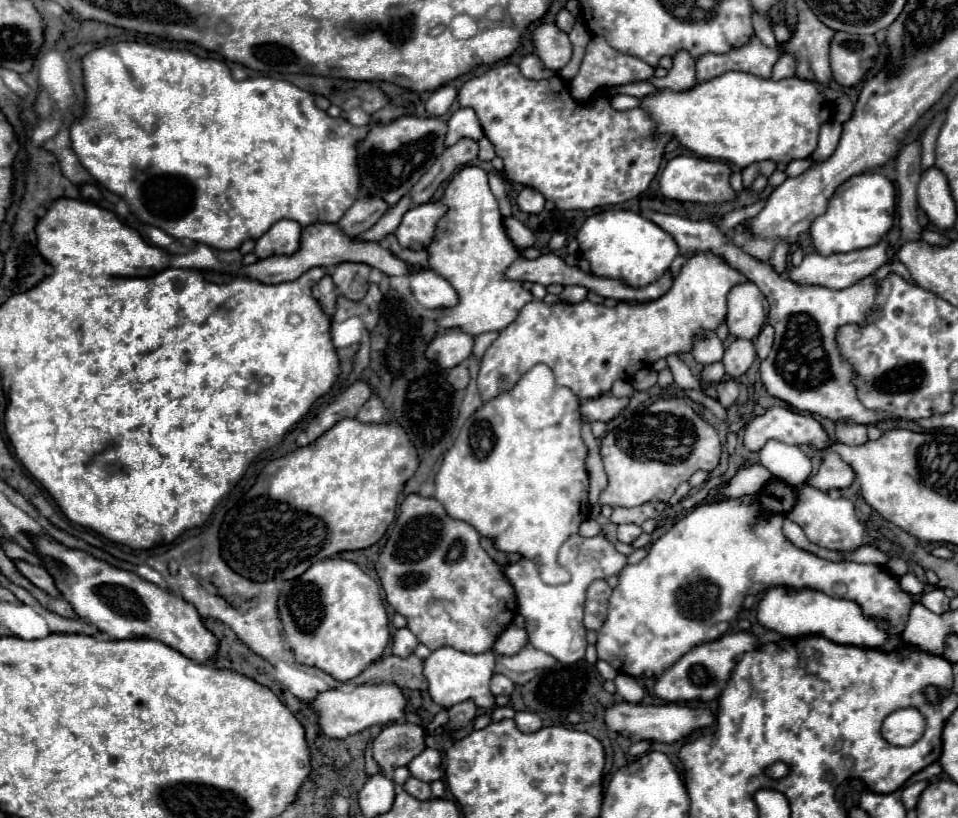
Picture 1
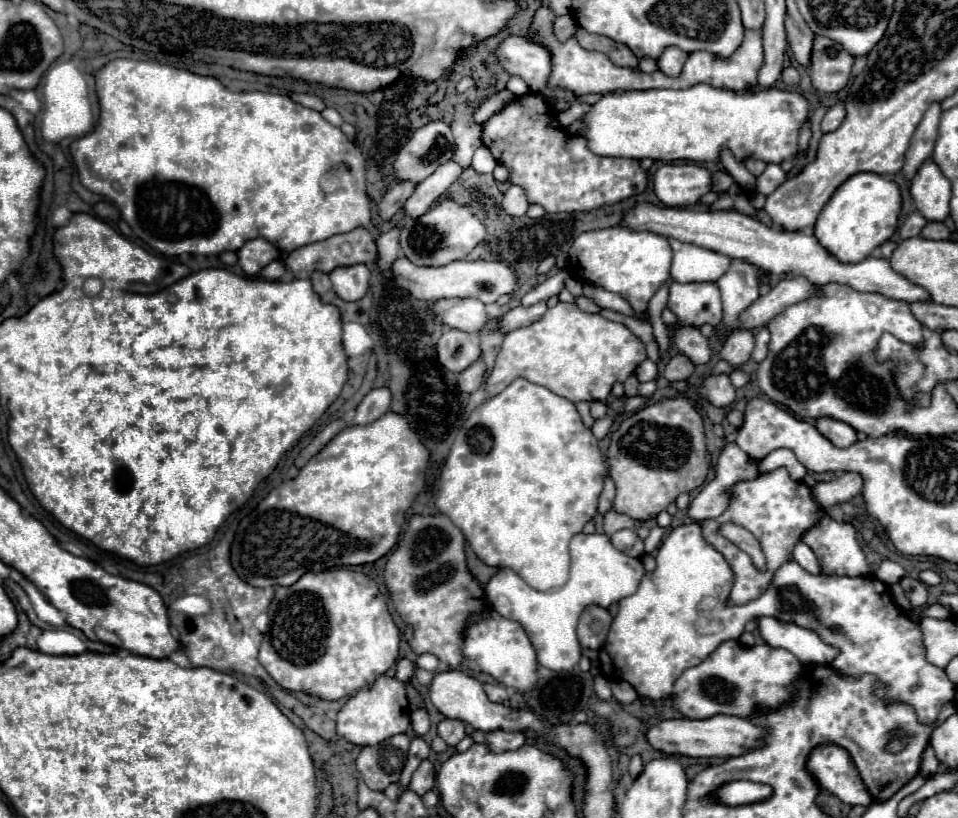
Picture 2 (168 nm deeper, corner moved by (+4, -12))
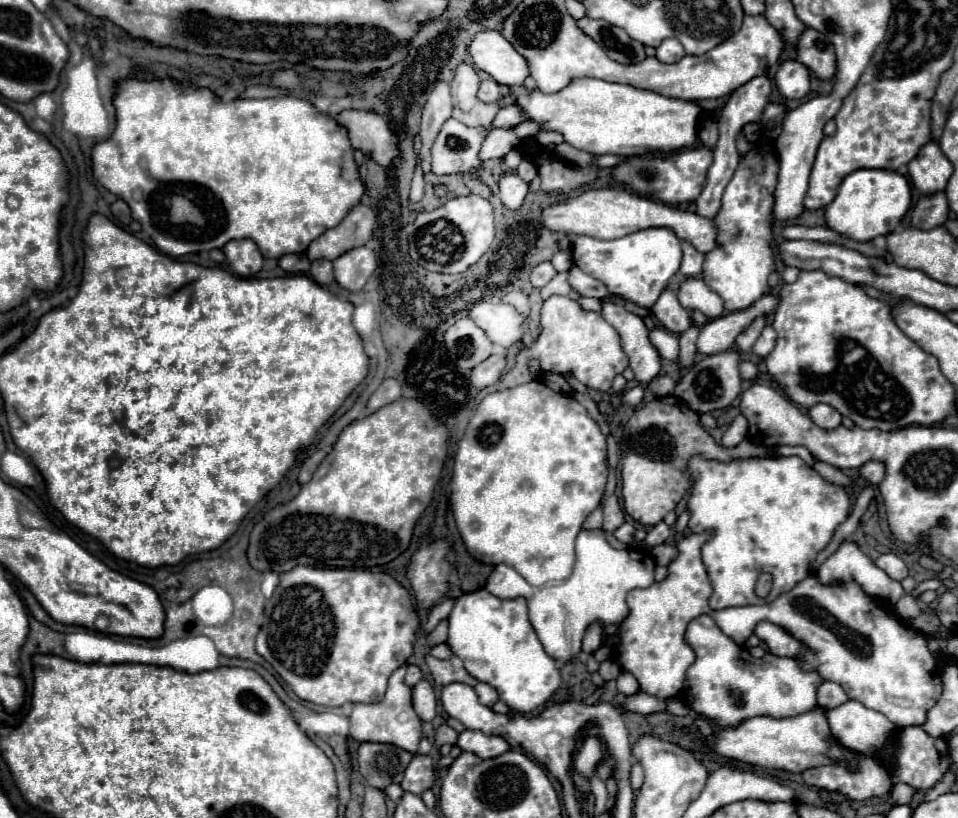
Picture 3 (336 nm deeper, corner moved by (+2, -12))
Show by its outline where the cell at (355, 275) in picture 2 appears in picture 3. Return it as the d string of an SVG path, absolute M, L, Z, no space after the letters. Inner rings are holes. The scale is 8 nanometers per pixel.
M367 246L353 248L333 260L335 280L347 290L361 290L377 268L377 254Z

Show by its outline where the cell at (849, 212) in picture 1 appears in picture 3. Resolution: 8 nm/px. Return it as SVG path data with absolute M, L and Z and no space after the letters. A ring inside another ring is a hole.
M861 168L851 172L839 186L835 200L825 208L827 226L843 236L859 242L893 232L911 206L911 186L905 176L895 170Z

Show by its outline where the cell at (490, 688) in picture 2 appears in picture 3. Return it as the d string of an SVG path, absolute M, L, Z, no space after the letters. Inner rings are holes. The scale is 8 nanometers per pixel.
M479 682L479 684L475 686L475 692L477 692L477 696L479 696L479 702L481 702L481 704L485 704L485 706L493 706L493 704L499 700L499 696L497 696L495 688L491 688L489 684Z

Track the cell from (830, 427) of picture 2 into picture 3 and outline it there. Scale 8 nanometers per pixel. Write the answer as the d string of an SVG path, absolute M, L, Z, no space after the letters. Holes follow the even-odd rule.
M813 404L809 408L809 418L819 428L825 428L825 430L831 430L831 428L841 424L841 414L833 406L829 406L829 404Z

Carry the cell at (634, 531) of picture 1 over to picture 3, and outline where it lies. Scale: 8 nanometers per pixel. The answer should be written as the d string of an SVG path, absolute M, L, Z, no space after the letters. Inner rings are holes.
M625 522L625 524L621 524L613 534L615 534L615 538L617 538L619 542L623 542L623 544L631 544L633 534L635 534L635 528L633 528L629 522Z

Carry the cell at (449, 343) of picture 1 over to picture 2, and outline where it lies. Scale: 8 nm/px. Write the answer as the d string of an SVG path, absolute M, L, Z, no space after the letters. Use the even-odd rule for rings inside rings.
M461 330L445 332L437 342L437 358L441 366L451 372L463 372L475 360L479 360L481 348L475 334L467 334Z

